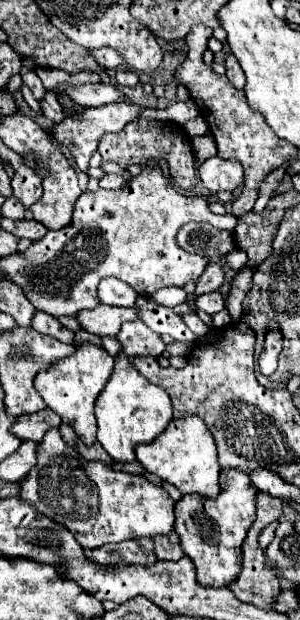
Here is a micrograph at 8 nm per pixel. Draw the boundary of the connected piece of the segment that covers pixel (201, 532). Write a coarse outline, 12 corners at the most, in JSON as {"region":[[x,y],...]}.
{"region":[[221,470],[217,498],[175,504],[175,532],[197,582],[241,570],[255,520],[249,474]]}

